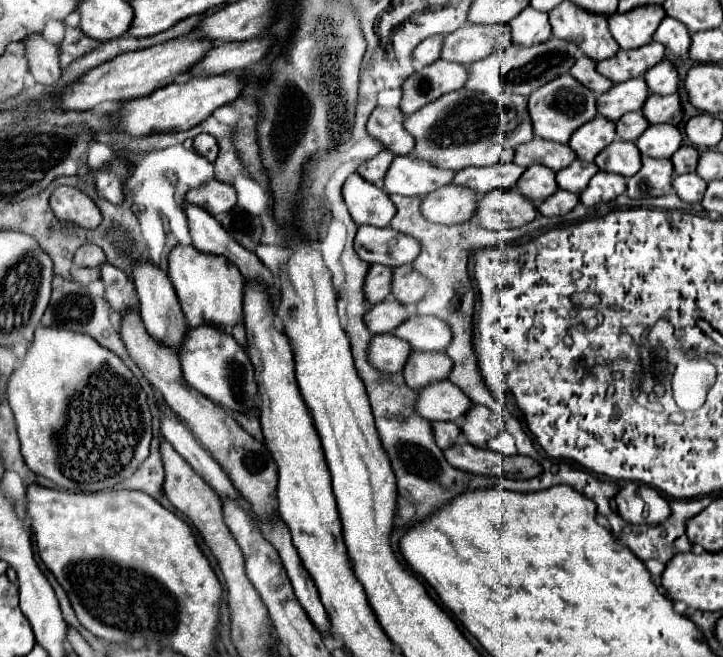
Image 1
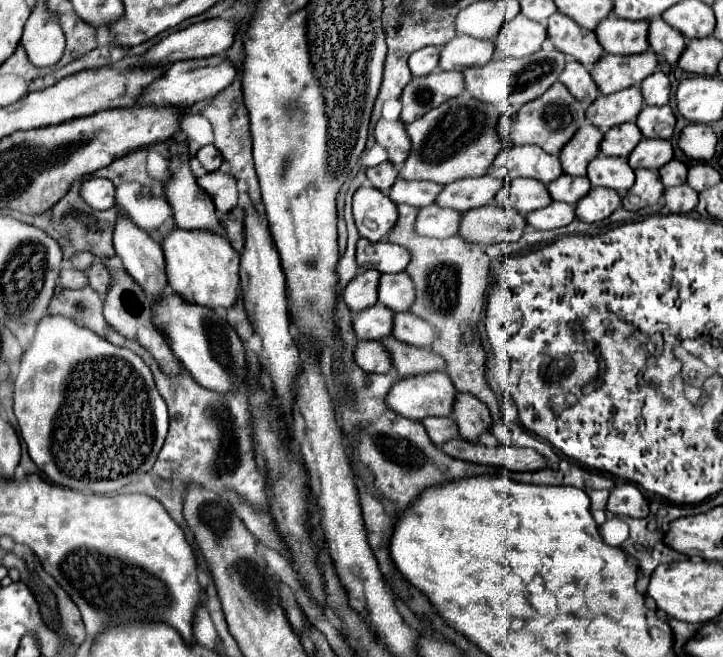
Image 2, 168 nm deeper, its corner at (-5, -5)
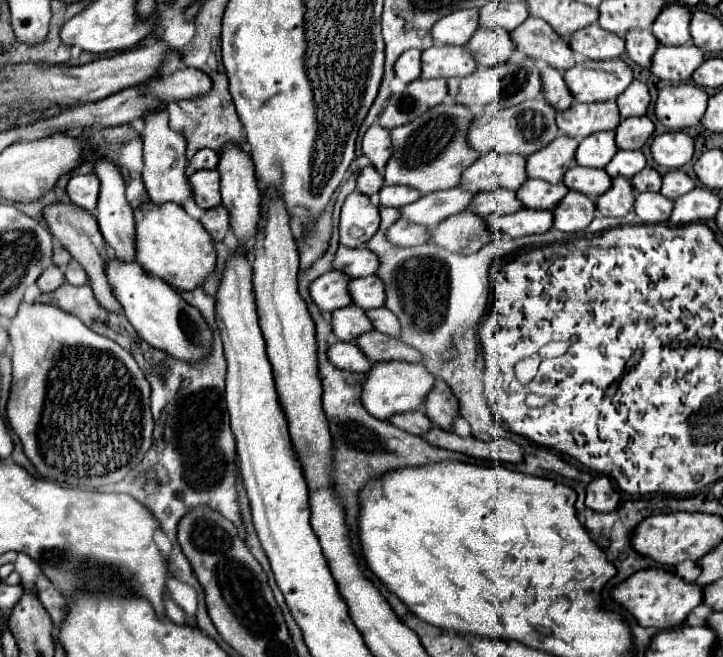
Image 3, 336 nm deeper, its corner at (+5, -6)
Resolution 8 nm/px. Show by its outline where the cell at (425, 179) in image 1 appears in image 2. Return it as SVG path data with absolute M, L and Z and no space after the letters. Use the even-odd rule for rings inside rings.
M398 179L392 189L390 189L390 199L400 205L412 205L412 207L426 207L432 205L432 201L436 199L436 193L440 193L442 185L430 183L430 181L404 181Z

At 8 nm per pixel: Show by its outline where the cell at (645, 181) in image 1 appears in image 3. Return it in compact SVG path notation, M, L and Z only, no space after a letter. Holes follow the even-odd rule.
M614 178L612 188L596 198L596 208L602 216L626 216L634 208L634 186L630 178Z

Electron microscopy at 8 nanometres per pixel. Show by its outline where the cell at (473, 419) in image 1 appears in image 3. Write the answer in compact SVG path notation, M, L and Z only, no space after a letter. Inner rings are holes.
M436 382L436 386L430 390L424 410L426 410L426 416L434 422L434 426L442 430L450 430L454 424L454 418L460 414L458 398L454 398L452 390L444 382Z

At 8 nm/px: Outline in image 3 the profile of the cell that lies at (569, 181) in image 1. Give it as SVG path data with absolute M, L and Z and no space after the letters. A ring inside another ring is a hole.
M530 178L530 182L524 182L524 186L518 190L518 198L526 208L532 210L554 210L558 202L566 196L566 186L562 184L552 184L552 182L542 182Z

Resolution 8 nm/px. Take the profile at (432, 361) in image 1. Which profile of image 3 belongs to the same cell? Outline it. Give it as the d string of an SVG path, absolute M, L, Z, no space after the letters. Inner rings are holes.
M370 330L358 338L358 348L366 354L372 364L378 362L422 362L422 354L412 346L406 346L400 338L386 336L378 330Z

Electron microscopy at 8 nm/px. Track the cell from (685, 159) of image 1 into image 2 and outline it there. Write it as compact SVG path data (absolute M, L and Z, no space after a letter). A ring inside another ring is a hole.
M672 159L668 165L664 165L664 167L658 169L660 181L662 181L666 187L674 187L674 185L686 183L686 173L688 173L686 163L682 163L682 161L678 161L678 159Z

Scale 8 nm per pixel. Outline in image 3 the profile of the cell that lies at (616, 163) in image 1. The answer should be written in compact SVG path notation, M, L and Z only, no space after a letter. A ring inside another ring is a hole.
M574 166L566 172L564 184L570 190L578 190L586 196L600 196L612 186L612 178L606 174L604 168L584 168L584 166Z

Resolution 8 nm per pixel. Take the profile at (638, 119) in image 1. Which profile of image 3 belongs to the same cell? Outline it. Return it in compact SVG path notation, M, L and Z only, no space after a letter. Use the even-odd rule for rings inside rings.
M604 130L598 134L590 134L590 138L584 138L576 150L576 162L580 166L594 166L604 168L614 154L618 152L618 146L614 142L614 130Z

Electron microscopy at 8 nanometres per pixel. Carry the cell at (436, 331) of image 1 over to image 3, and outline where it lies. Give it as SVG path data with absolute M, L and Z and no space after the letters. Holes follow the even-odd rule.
M376 308L376 310L366 310L368 318L372 320L374 324L374 330L382 332L382 334L388 334L388 336L400 336L400 322L398 318L394 318L394 314L386 308Z

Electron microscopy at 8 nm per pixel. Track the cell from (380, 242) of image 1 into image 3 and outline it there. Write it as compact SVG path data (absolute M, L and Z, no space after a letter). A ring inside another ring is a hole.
M340 246L334 258L334 268L350 274L352 278L372 276L378 272L378 258L374 258L366 248Z

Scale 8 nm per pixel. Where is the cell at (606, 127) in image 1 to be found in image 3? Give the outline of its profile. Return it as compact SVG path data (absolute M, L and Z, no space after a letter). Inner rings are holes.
M564 134L558 136L550 146L544 146L536 154L528 156L526 172L530 178L542 178L548 182L562 182L562 174L570 166L574 166L574 154L578 148L576 138L566 138Z

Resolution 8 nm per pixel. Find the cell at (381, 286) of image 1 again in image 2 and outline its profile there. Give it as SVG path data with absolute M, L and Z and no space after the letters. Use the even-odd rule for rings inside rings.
M364 271L358 273L342 291L342 301L348 305L350 311L366 309L368 305L374 305L376 299L376 285L378 285L380 273L376 271Z

